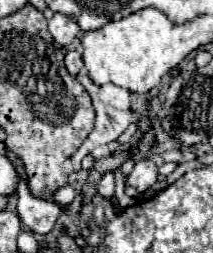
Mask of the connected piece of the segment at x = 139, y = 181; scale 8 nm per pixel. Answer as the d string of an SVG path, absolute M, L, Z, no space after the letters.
M139 160L133 168L133 172L127 176L127 184L137 188L139 192L145 192L149 186L153 186L157 182L157 166L151 160Z

